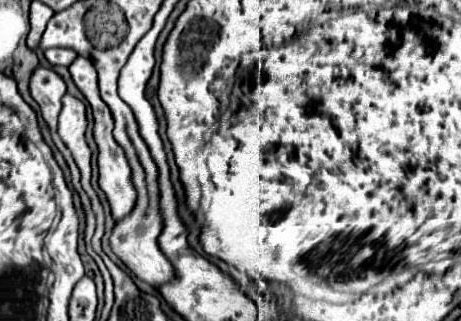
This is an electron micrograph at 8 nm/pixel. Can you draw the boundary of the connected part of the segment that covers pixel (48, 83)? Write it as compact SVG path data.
M37 67L33 71L33 75L31 75L31 97L39 103L41 115L43 115L43 119L45 119L45 123L49 127L52 140L70 169L72 185L80 197L85 212L85 237L93 237L93 233L95 233L95 215L91 211L90 199L81 185L79 168L57 132L61 99L63 99L65 93L67 93L65 81L53 69Z

